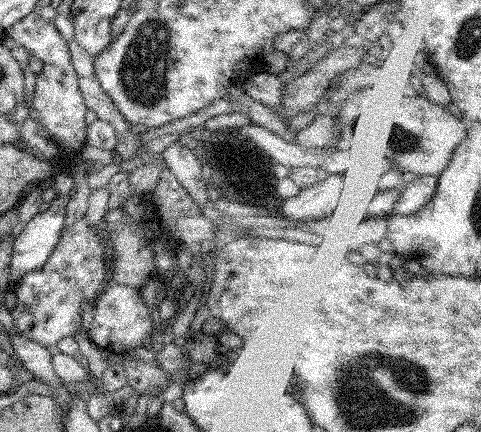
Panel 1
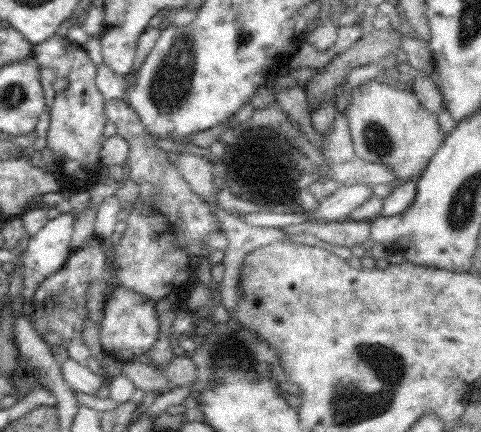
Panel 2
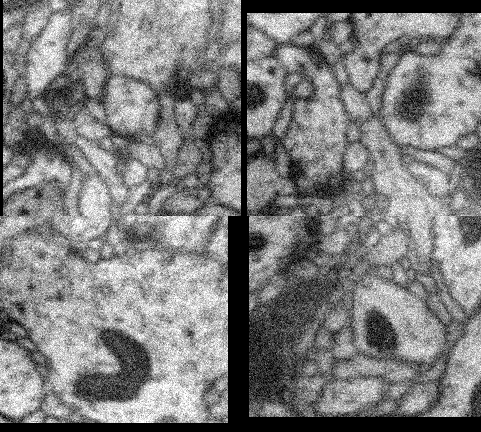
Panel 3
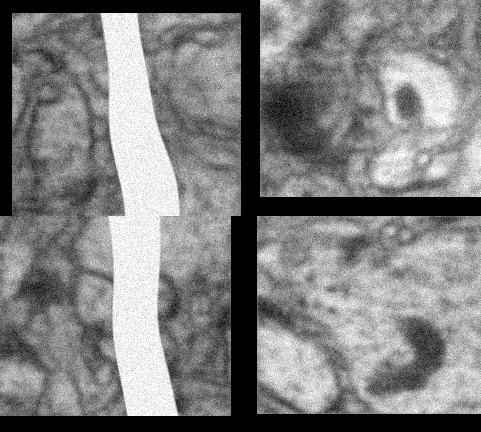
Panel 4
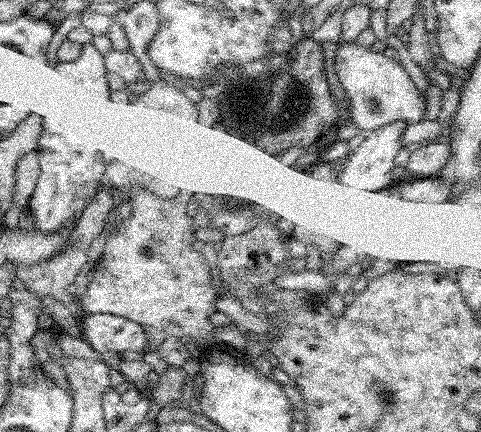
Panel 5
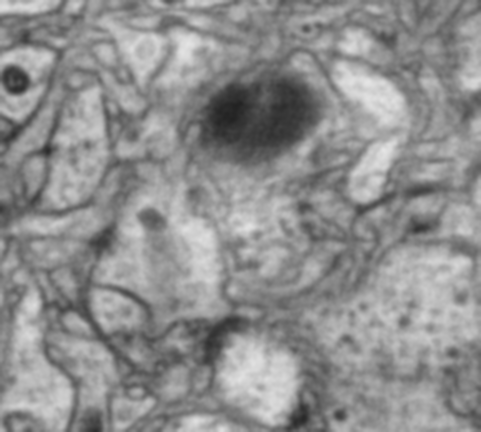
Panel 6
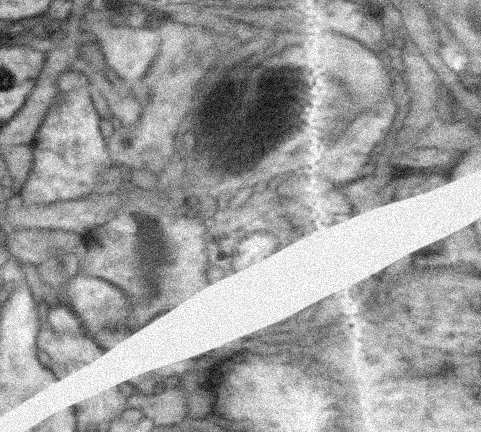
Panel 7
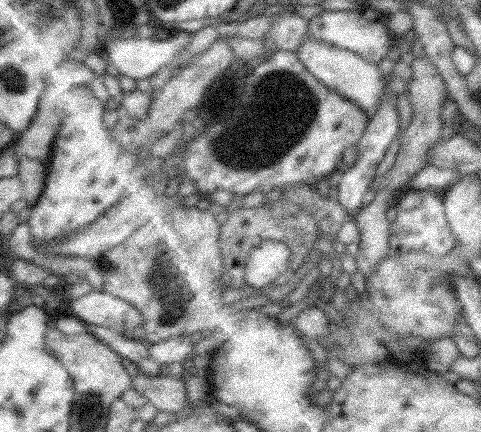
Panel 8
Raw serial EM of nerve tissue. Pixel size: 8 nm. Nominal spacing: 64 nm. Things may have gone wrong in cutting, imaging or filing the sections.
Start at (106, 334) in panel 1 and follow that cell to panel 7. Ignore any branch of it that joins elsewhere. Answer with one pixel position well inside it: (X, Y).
(94, 302)

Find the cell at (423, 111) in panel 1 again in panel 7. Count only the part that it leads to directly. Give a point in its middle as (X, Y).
(361, 70)

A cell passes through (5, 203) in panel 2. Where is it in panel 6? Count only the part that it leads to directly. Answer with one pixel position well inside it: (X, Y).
(34, 137)

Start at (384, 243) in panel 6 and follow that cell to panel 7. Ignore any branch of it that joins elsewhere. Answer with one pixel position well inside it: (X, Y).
(363, 194)

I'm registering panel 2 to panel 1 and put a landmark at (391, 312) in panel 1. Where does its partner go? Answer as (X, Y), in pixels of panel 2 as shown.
(370, 302)

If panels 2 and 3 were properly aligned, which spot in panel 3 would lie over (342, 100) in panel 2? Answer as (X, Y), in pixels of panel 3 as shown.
(352, 296)

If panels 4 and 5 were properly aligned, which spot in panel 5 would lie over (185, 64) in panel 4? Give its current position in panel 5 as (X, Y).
(162, 20)

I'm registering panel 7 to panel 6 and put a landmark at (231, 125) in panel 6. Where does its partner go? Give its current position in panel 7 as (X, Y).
(222, 132)

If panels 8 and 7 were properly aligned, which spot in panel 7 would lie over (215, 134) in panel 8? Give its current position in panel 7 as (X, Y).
(206, 147)

